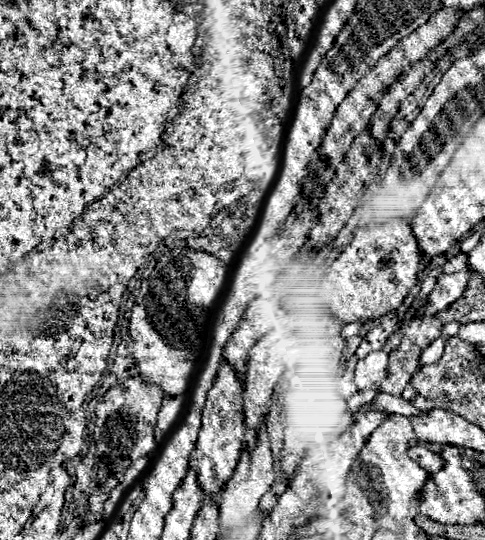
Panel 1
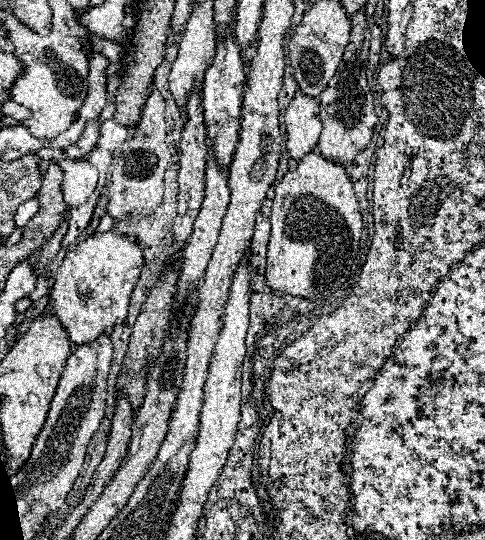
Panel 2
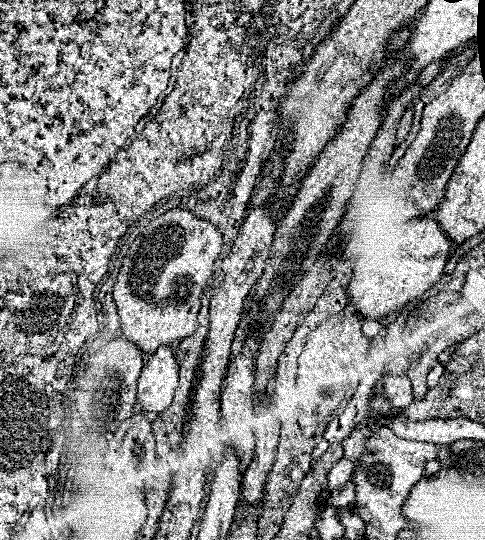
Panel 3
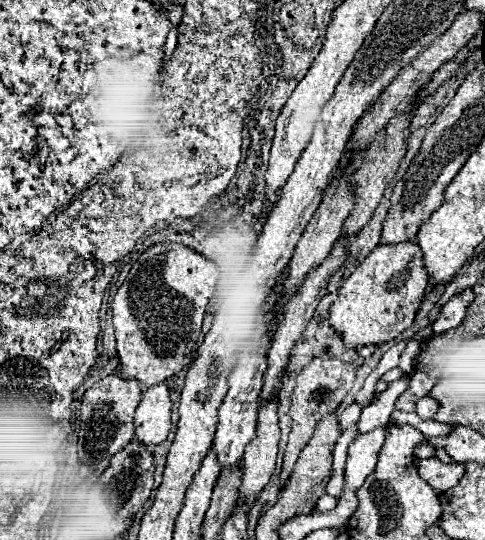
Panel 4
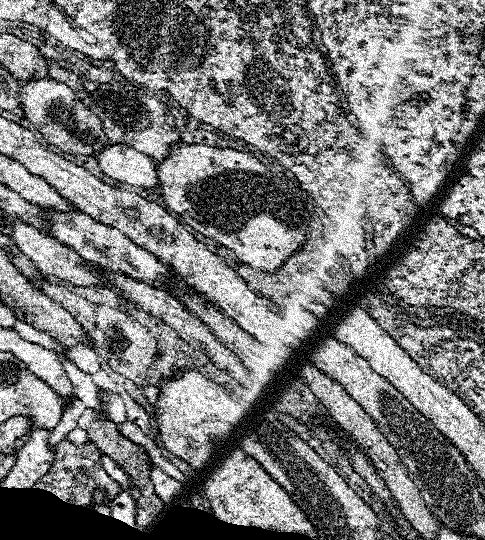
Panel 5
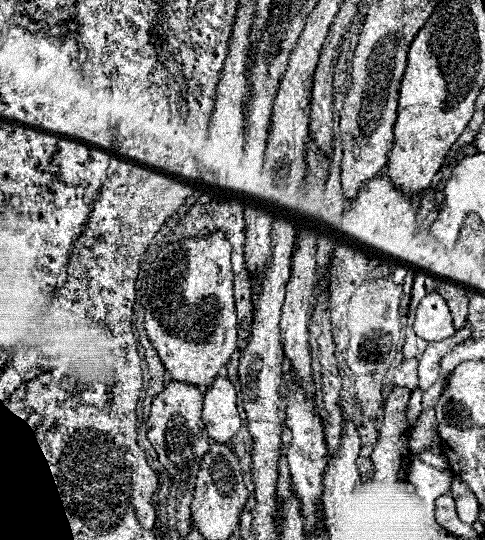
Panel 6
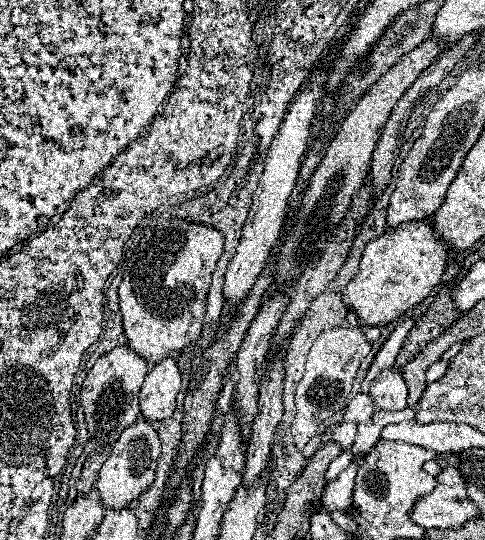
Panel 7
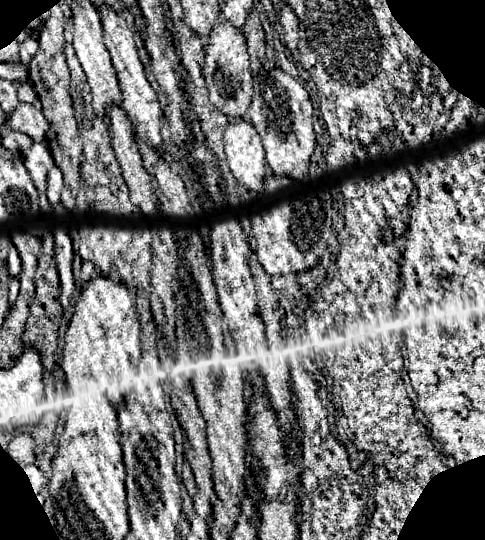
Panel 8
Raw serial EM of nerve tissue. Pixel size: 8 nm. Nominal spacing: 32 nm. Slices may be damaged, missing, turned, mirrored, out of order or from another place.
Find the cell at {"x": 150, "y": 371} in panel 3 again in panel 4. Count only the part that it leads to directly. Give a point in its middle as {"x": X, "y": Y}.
{"x": 152, "y": 420}

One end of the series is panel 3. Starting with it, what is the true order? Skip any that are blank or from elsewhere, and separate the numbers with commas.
3, 8, 7, 6, 2, 1, 5, 4

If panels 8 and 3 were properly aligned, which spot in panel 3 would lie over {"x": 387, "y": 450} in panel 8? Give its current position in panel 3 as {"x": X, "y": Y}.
{"x": 228, "y": 32}

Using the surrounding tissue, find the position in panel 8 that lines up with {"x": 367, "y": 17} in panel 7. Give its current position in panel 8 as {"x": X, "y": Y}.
{"x": 284, "y": 539}

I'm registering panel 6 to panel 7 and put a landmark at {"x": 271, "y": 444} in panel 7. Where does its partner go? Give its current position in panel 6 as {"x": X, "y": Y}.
{"x": 342, "y": 416}

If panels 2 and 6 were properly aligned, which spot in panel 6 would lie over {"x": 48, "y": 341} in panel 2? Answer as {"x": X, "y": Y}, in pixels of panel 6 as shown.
{"x": 410, "y": 175}

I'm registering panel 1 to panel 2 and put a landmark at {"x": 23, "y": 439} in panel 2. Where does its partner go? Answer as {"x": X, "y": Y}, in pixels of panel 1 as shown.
{"x": 482, "y": 133}

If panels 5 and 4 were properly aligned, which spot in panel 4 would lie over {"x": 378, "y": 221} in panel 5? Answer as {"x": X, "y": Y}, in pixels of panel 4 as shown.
{"x": 163, "y": 174}

